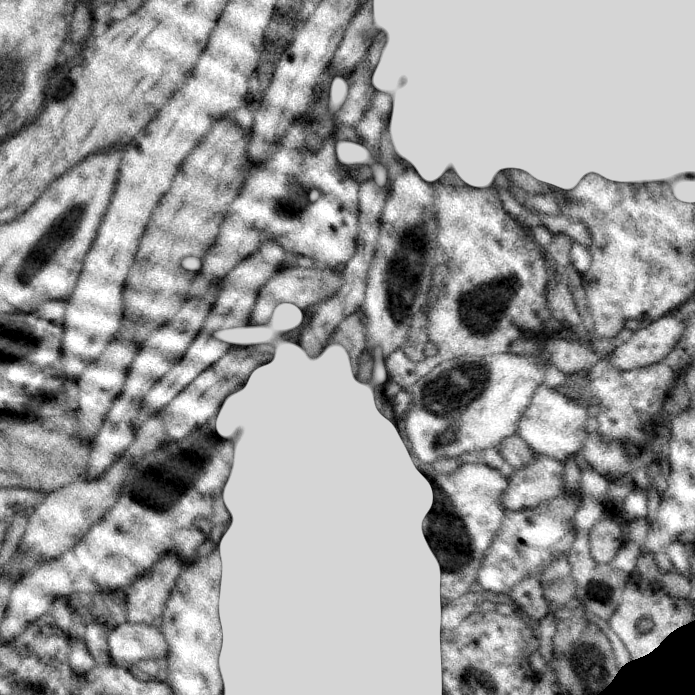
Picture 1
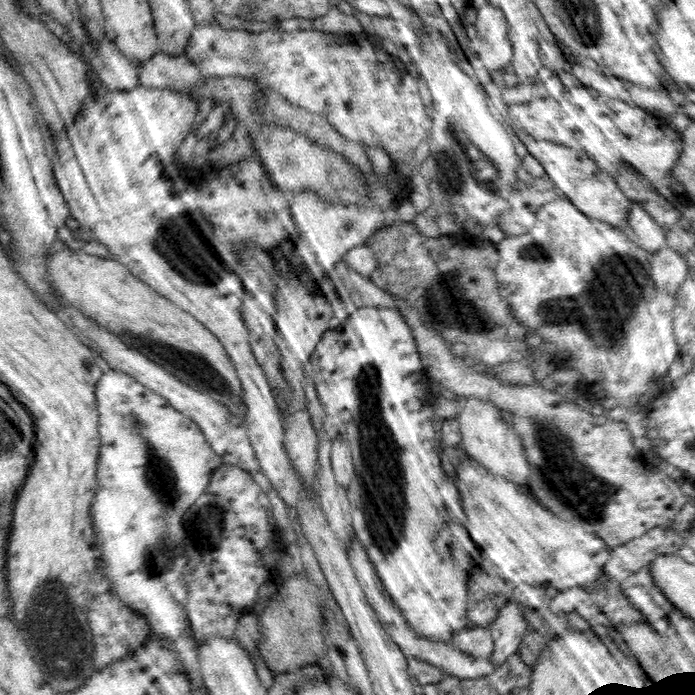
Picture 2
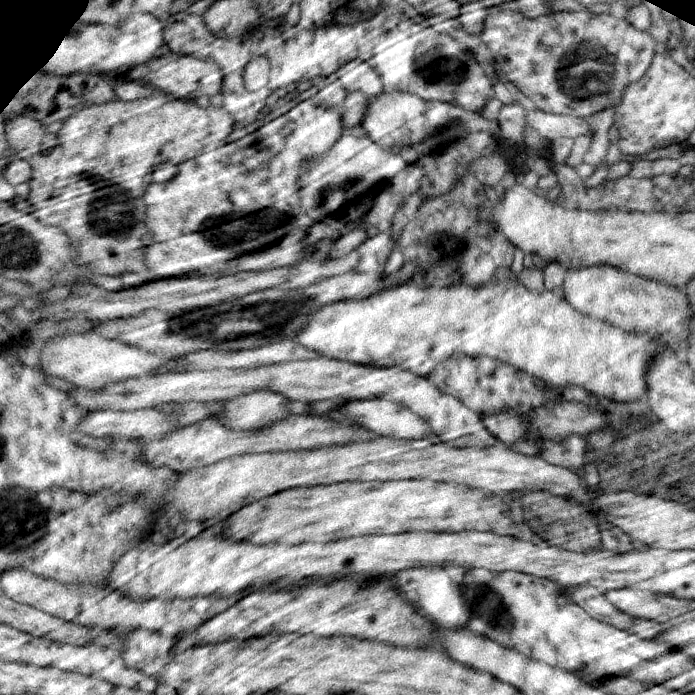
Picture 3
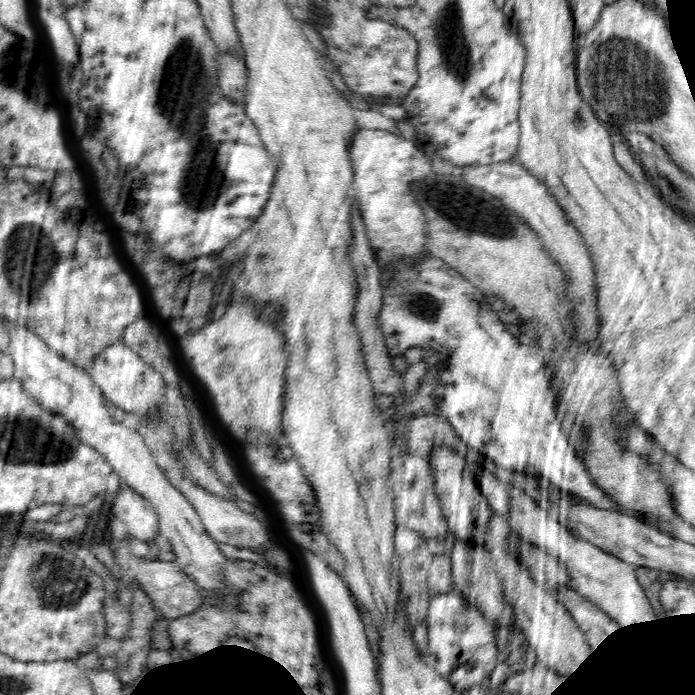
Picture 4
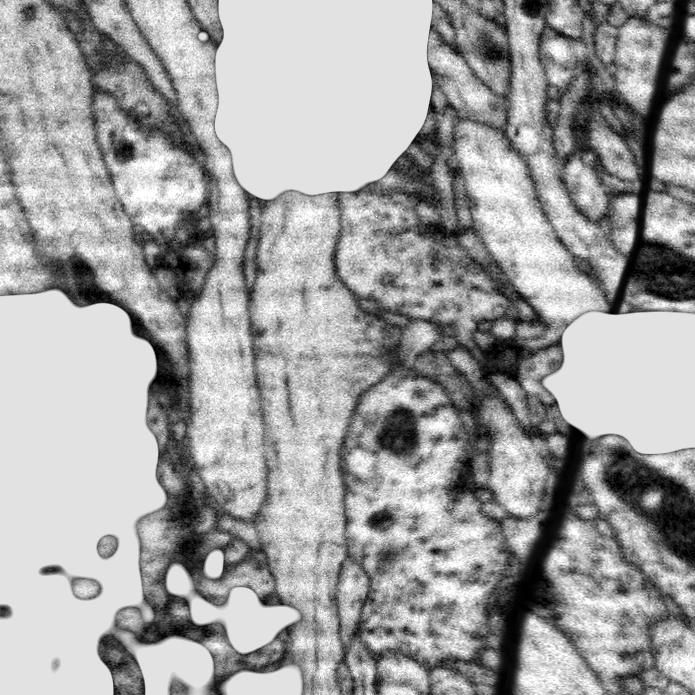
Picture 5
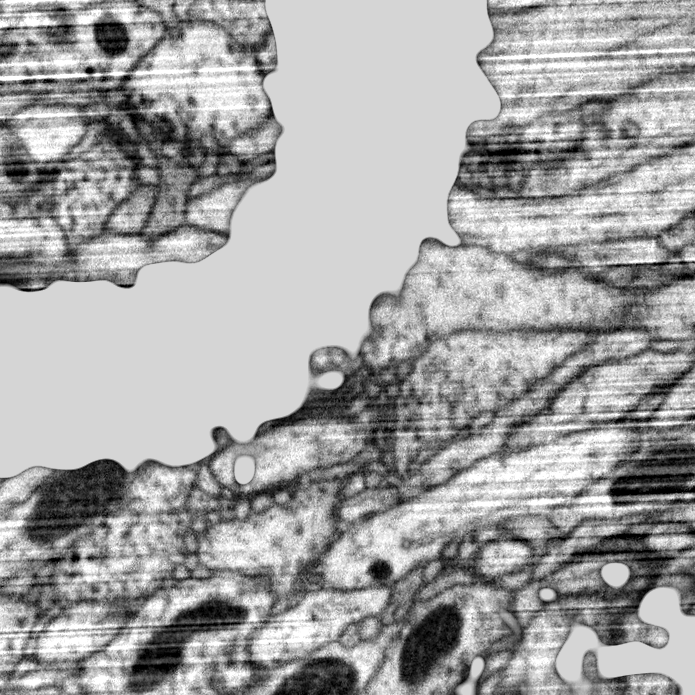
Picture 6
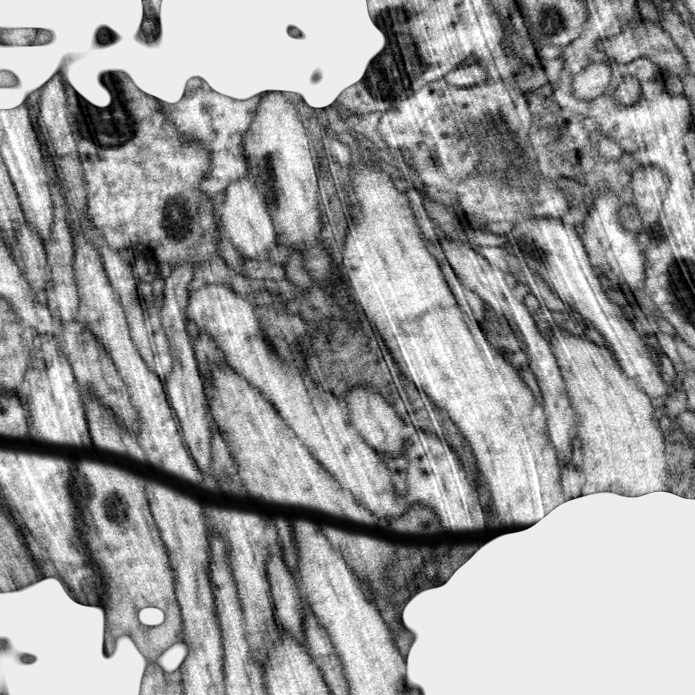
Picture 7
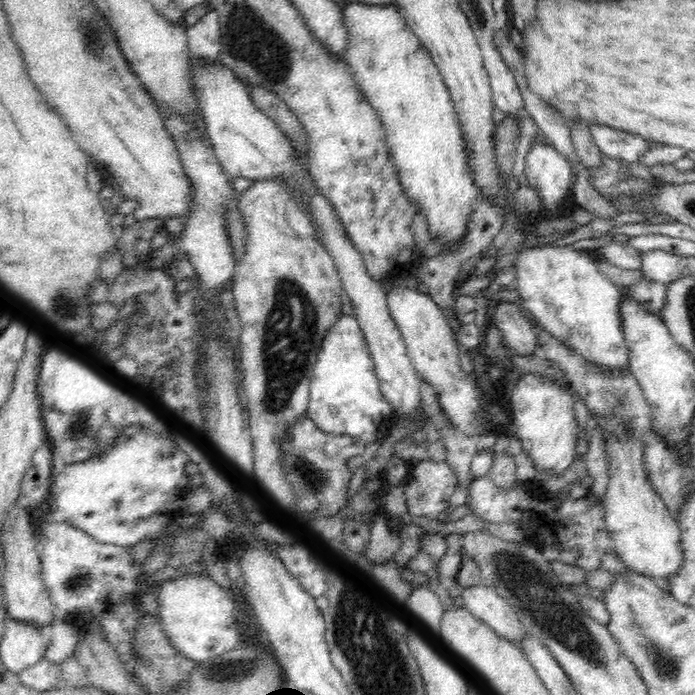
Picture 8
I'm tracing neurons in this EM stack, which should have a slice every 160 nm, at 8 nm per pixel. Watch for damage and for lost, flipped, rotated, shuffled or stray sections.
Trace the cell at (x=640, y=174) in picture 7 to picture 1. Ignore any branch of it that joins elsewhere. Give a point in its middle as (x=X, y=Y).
(x=540, y=480)

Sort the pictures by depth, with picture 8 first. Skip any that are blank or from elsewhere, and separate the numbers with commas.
8, 6, 5, 4, 2, 1, 3, 7

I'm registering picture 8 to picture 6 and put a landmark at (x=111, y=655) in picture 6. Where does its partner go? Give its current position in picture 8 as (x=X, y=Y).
(x=682, y=523)

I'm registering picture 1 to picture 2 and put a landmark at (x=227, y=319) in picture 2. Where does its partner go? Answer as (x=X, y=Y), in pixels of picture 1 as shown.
(x=232, y=245)

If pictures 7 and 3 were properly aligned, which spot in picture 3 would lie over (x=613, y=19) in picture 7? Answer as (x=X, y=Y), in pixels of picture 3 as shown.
(x=221, y=32)

